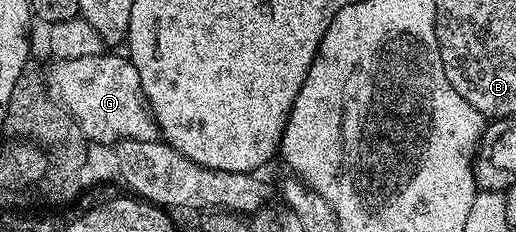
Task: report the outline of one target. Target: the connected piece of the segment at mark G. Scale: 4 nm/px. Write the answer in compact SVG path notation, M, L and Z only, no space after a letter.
M105 52L98 56L84 56L82 60L56 60L51 64L52 67L47 67L46 81L48 83L48 92L64 107L65 110L71 114L72 119L82 128L85 138L89 143L96 144L96 142L109 142L109 144L115 144L125 138L133 138L134 140L142 140L143 142L155 142L161 137L159 126L156 125L155 118L152 117L152 111L148 108L148 102L144 99L144 93L142 92L142 80L138 76L138 68L134 68L132 59L125 56L120 52Z

